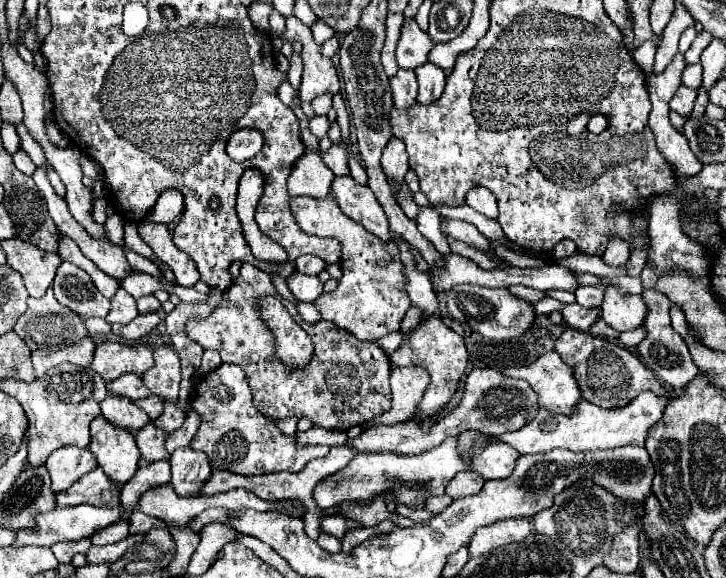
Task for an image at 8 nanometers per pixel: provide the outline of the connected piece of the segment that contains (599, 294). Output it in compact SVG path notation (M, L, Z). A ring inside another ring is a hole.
M592 285L592 287L580 287L576 289L576 301L586 309L600 309L604 301L604 285Z

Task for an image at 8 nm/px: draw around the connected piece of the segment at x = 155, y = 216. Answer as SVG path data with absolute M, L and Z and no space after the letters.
M166 189L162 191L162 195L158 197L152 213L150 213L150 221L154 223L172 223L180 213L182 213L182 207L184 207L184 201L182 201L182 193L176 191L176 189Z

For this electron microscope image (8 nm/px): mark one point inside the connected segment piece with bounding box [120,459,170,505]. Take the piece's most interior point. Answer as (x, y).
(147, 477)

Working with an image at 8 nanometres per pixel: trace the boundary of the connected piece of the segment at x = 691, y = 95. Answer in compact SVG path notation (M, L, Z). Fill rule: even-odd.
M680 85L680 89L674 93L674 97L670 99L670 109L676 111L678 115L686 117L688 113L692 113L692 107L694 107L694 99L696 99L696 91L686 87L686 85Z

